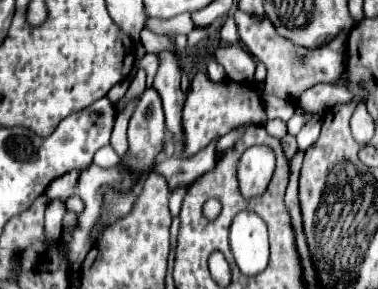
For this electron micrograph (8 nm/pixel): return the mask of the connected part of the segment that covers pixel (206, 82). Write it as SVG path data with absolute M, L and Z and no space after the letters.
M198 73L192 83L190 91L186 95L184 103L184 133L186 133L186 147L184 155L196 155L200 149L210 145L212 139L226 135L238 125L266 125L268 117L262 105L262 93L254 89L254 83L238 83L238 81L212 81L204 73Z

